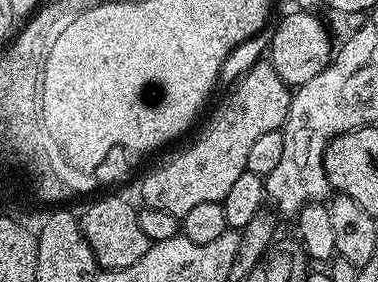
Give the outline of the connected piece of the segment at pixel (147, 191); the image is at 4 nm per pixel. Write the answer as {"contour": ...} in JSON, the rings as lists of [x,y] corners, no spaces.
{"contour":[[[268,60],[258,62],[238,82],[226,107],[203,138],[198,138],[183,154],[178,154],[167,166],[158,166],[142,178],[142,198],[152,210],[166,210],[182,219],[199,204],[222,202],[232,189],[232,183],[243,174],[248,164],[248,152],[257,138],[281,131],[286,123],[291,87],[272,68]]]}

